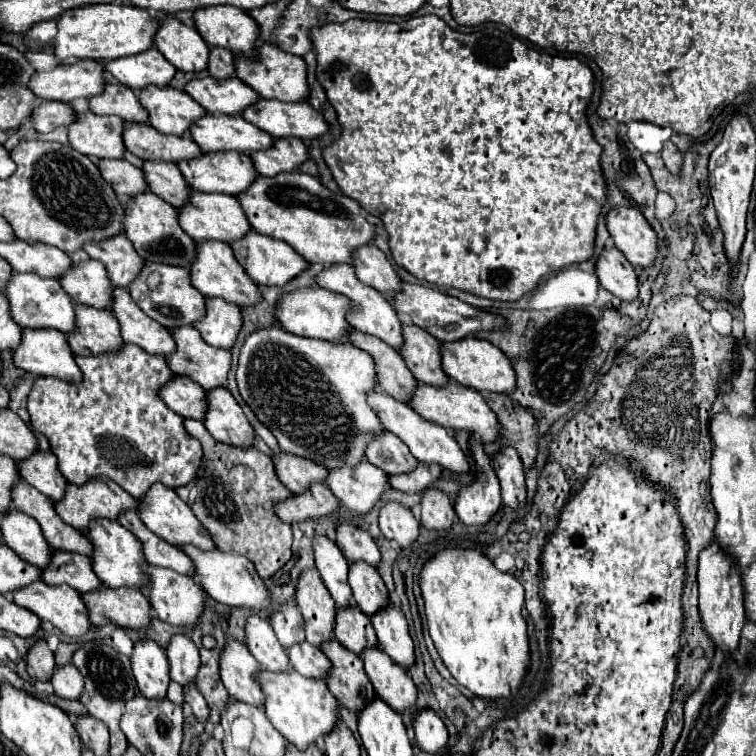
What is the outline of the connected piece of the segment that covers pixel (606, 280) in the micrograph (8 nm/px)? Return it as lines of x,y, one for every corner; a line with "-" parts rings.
606,247
596,259
596,277
612,295
632,301
638,295
638,277
634,267
616,247

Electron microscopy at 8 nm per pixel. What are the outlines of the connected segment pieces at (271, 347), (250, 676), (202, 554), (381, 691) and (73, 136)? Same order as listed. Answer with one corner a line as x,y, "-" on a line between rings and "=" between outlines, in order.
282,327
258,329
250,333
240,347
236,383
244,403
252,409
258,421
272,431
282,451
316,461
326,469
358,465
358,461
364,459
362,449
366,449
370,433
382,431
376,413
366,405
366,391
378,387
374,385
374,361
366,351
346,341
334,343
298,337
=
226,639
226,645
220,653
220,679
236,701
244,701
250,705
262,707
262,689
258,691
258,683
254,681
254,673
258,671
258,661
250,655
246,645
236,639
=
180,545
180,551
184,551
190,557
196,569
194,577
214,601
234,607
252,607
252,609
262,609
270,603
270,593
266,593
264,581
254,573
254,565
250,565
250,561
244,555
234,551
220,551
220,549
204,551
192,545
=
364,649
362,661
366,675
376,689
376,695
382,697
394,711
402,713
406,707
416,703
416,685
408,671
396,665
382,649
=
92,111
78,113
68,125
68,141
82,155
98,159
122,159
122,119
114,115
96,115

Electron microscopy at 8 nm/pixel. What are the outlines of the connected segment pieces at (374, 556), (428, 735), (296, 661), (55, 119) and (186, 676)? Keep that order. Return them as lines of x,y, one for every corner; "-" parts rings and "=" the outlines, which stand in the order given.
340,523
336,527
336,545
340,547
342,555
348,561
366,561
370,565
376,565
380,561
380,551
370,533
364,529
352,525
352,523
=
422,709
414,715
416,745
428,753
438,753
448,743
448,731
444,721
432,709
=
308,641
292,645
286,649
290,665
306,677
314,677
314,679
324,679
328,669
330,669
330,661
328,657
314,645
310,645
=
38,101
32,109
32,123
38,133
50,133
60,125
68,125
74,117
72,105
62,105
62,101
=
174,635
166,647
170,677
180,685
194,683
194,673
198,673
200,653
194,641
186,635

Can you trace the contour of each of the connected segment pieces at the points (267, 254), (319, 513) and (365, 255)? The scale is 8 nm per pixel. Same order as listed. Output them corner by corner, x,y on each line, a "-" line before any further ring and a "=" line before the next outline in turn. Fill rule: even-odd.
256,231
246,233
246,237
242,239
232,241
230,249
234,251
236,261
244,267
248,277
258,285
286,285
294,275
304,271
308,265
302,257
298,257
298,253
294,253
294,249
290,251
290,245
284,245
284,241
260,235
=
312,483
308,491
292,495
274,505
274,513
286,523
298,523
310,517
324,517
338,509
338,499
324,483
=
374,245
358,247
352,253
352,263
350,265
354,267
356,277
362,283
378,289
386,297
392,297
394,289
398,289
398,285
402,285
400,277
392,269
392,265
386,259
386,255

